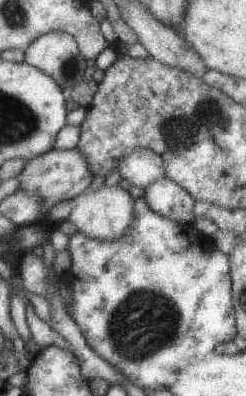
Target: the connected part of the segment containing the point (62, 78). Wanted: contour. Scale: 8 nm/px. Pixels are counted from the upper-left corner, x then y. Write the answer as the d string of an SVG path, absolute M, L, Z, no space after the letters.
M52 30L25 50L25 62L49 75L65 93L84 81L87 67L85 57L75 39L66 32Z

